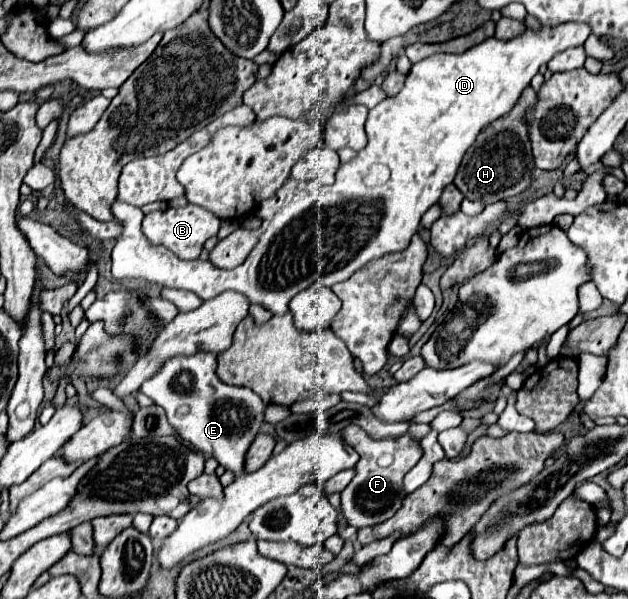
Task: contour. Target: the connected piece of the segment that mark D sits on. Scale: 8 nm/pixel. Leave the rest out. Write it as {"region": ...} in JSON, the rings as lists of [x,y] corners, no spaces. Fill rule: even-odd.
{"region":[[[564,23],[556,27],[540,25],[538,29],[526,29],[520,37],[508,41],[490,37],[480,45],[468,49],[466,53],[438,53],[416,63],[406,75],[404,89],[398,95],[388,97],[380,105],[370,109],[366,119],[368,145],[362,151],[358,151],[354,159],[340,165],[334,185],[312,189],[312,181],[300,183],[296,187],[294,199],[270,219],[268,227],[260,235],[248,259],[236,269],[218,269],[210,261],[200,259],[184,261],[178,259],[166,247],[152,245],[142,233],[142,209],[122,201],[114,201],[112,215],[114,221],[122,225],[122,233],[120,237],[116,237],[114,245],[114,279],[146,279],[162,287],[192,291],[202,299],[212,299],[222,291],[234,289],[238,293],[244,293],[250,299],[250,303],[264,305],[274,315],[284,315],[288,311],[290,299],[296,293],[308,289],[324,275],[330,273],[330,285],[334,285],[346,281],[354,271],[364,267],[368,261],[380,259],[386,253],[406,249],[412,235],[418,233],[420,217],[440,199],[442,189],[452,183],[456,169],[460,167],[460,161],[464,157],[464,151],[476,141],[478,133],[496,117],[506,115],[514,107],[522,89],[530,85],[530,79],[538,73],[540,65],[546,65],[556,53],[568,47],[584,45],[588,35],[590,29],[584,23]]]}

